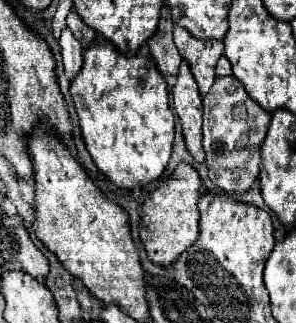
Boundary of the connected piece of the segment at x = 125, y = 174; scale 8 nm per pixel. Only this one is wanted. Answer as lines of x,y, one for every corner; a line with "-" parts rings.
99,41
85,49
81,73
71,83
71,97
77,109
79,127
97,169
105,173
117,187
133,189
161,177
173,147
173,113
169,109
167,83
151,57
125,57
111,43

